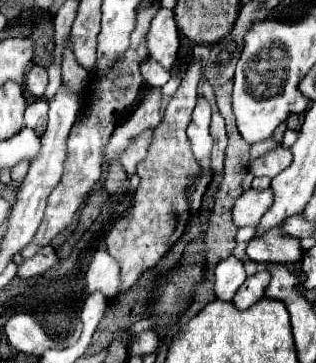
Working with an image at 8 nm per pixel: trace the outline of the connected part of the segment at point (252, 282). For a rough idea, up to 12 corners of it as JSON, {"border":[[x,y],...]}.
{"border":[[257,272],[243,282],[233,298],[239,310],[265,298],[269,272]]}

